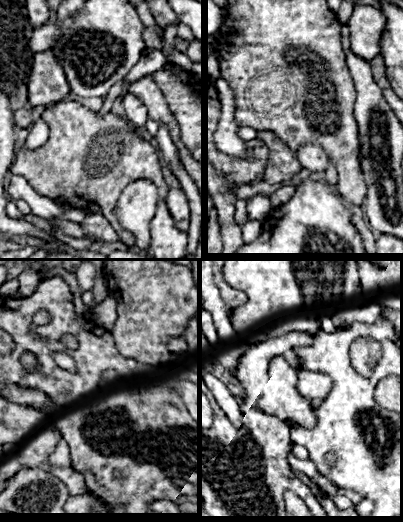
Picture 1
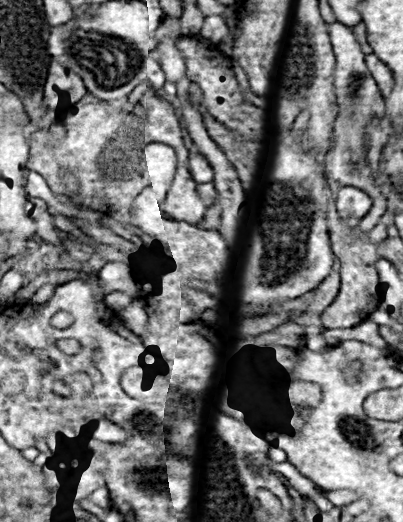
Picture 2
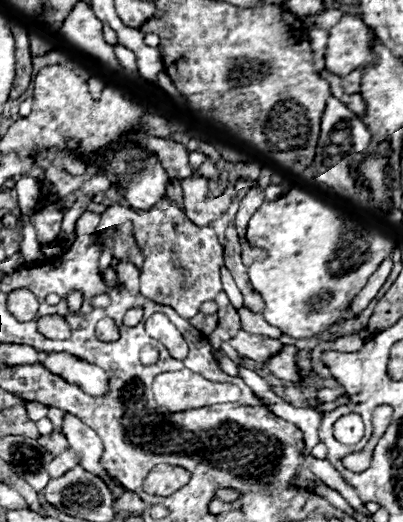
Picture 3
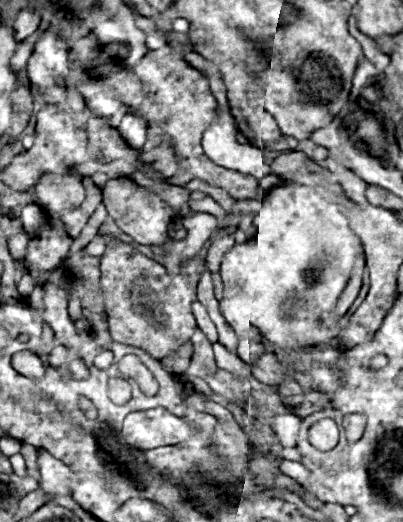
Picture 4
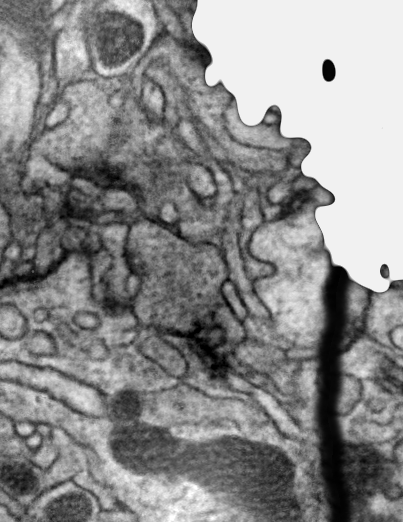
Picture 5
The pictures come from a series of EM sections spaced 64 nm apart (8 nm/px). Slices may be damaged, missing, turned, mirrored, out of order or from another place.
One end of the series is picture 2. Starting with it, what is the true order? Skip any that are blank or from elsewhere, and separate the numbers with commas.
2, 1, 5, 3, 4

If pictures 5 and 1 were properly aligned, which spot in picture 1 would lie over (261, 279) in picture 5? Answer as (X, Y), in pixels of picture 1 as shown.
(235, 309)

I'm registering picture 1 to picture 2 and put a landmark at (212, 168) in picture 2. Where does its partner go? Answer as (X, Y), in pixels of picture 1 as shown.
(189, 203)

